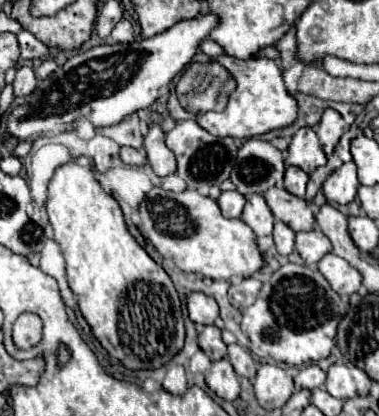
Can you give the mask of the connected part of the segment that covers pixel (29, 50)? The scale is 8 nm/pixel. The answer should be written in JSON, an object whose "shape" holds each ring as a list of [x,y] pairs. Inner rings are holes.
{"shape":[[[20,31],[18,41],[20,41],[20,51],[22,51],[20,57],[22,59],[40,59],[40,57],[48,55],[48,47],[28,31]]]}

